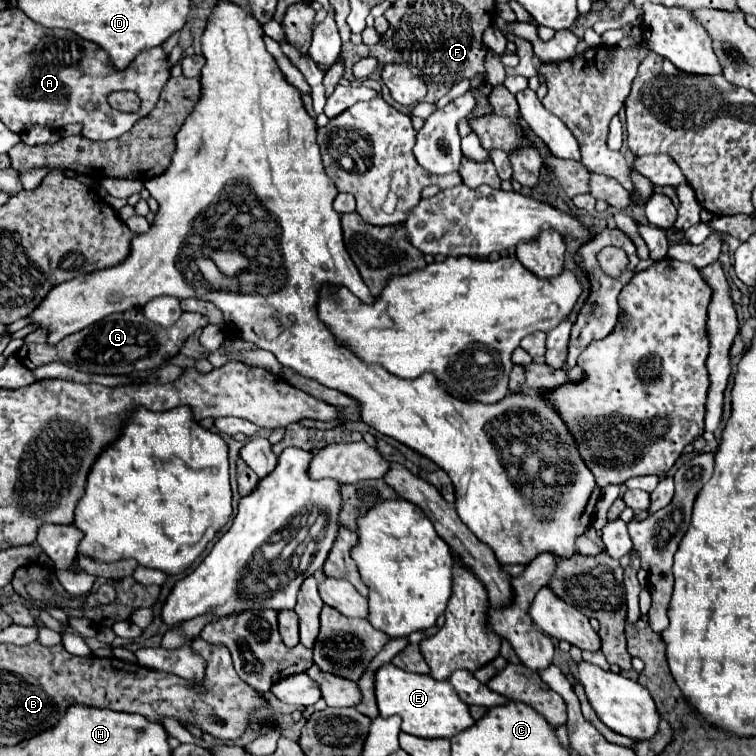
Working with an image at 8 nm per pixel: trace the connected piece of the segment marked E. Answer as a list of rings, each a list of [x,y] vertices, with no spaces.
[[[392,663],[382,665],[376,671],[376,699],[382,717],[400,715],[402,731],[424,739],[452,739],[476,723],[470,715],[470,707],[458,699],[450,681],[436,681],[430,675],[408,673]]]

